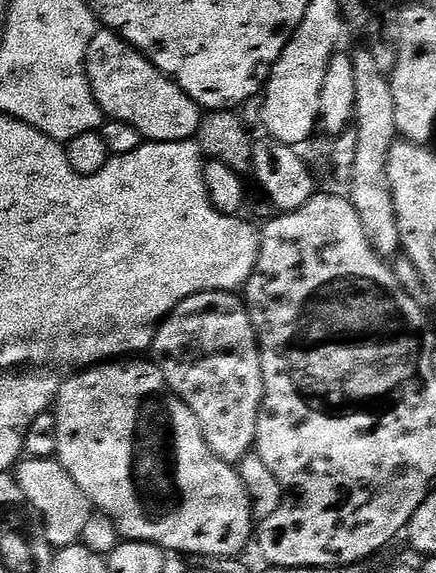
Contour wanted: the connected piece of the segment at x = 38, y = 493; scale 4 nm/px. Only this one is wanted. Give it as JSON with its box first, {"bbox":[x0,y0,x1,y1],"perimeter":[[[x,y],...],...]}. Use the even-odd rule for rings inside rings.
{"bbox":[17,458,93,549],"perimeter":[[[24,458],[17,467],[19,488],[31,502],[35,514],[39,516],[43,532],[47,535],[47,542],[52,548],[62,549],[76,546],[85,533],[85,524],[93,514],[89,497],[81,493],[81,485],[69,477],[69,473],[60,465],[58,458],[33,459]]]}

